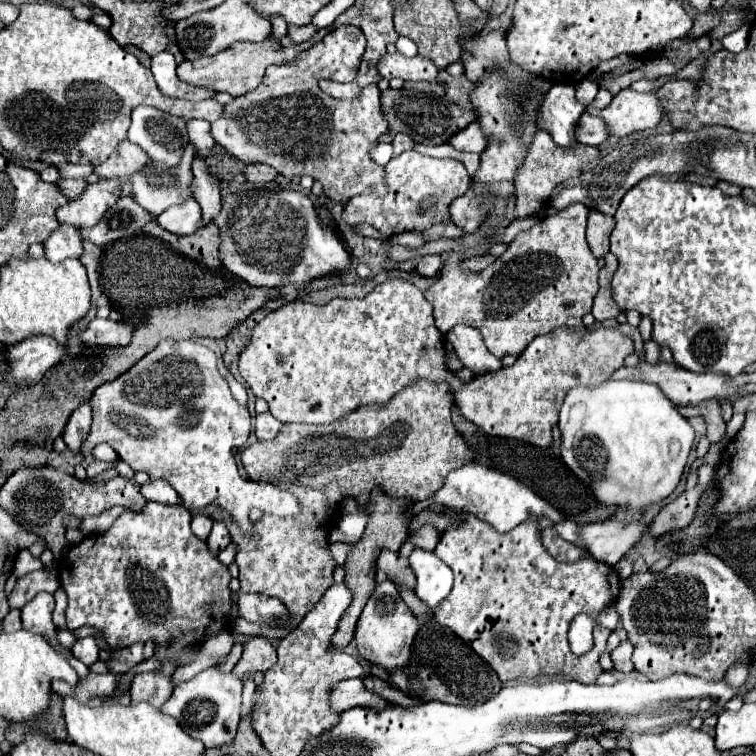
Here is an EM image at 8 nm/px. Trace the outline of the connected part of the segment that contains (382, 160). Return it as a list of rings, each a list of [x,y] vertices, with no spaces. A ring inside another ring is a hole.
[[[380,142],[377,147],[371,151],[370,155],[377,164],[386,165],[393,155],[392,145]]]

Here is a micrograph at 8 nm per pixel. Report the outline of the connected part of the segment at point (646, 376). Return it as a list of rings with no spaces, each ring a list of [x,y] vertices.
[[[641,361],[637,367],[629,369],[629,367],[621,367],[617,369],[611,379],[633,379],[633,381],[645,381],[645,383],[653,383],[657,385],[667,399],[671,399],[675,405],[697,405],[705,399],[729,399],[735,393],[741,393],[739,387],[729,385],[729,377],[725,375],[715,375],[715,373],[693,373],[687,371],[683,367],[677,365],[667,365],[667,363],[659,363],[659,365],[649,365],[647,361]]]

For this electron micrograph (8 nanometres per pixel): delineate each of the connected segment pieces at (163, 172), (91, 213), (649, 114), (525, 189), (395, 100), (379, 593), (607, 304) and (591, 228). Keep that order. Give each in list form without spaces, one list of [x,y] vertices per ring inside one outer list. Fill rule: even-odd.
[[[187,145],[179,167],[163,167],[151,163],[147,169],[131,177],[135,201],[155,217],[173,205],[185,203],[191,197],[191,161],[193,145]]]
[[[101,179],[97,183],[89,183],[87,191],[79,199],[73,199],[57,209],[57,221],[77,229],[93,227],[101,221],[105,211],[117,203],[119,195],[121,185],[117,179]]]
[[[623,89],[613,97],[609,107],[601,111],[589,109],[589,113],[601,115],[601,119],[605,119],[609,135],[625,137],[635,131],[653,129],[661,121],[663,109],[655,93],[637,93],[633,89]]]
[[[537,131],[533,137],[533,143],[525,155],[525,165],[519,167],[519,175],[517,175],[517,183],[515,183],[515,215],[517,219],[527,219],[537,215],[543,207],[547,207],[551,191],[567,179],[575,179],[577,175],[581,175],[583,169],[587,169],[599,155],[597,147],[589,147],[589,145],[581,145],[577,143],[577,147],[557,147],[553,141],[553,137],[547,131]]]
[[[387,89],[381,93],[381,103],[383,103],[383,113],[385,119],[389,121],[389,131],[393,135],[397,133],[407,133],[411,135],[417,143],[427,143],[427,145],[441,145],[445,143],[453,133],[465,129],[471,121],[475,121],[477,113],[473,109],[463,109],[455,103],[449,103],[445,99],[429,97],[423,93],[407,91],[407,89]]]
[[[385,579],[383,583],[379,583],[375,587],[373,595],[369,597],[369,601],[357,621],[355,643],[357,643],[359,657],[365,659],[367,663],[379,665],[387,673],[391,673],[393,669],[407,667],[411,661],[411,645],[413,645],[413,639],[415,639],[419,627],[421,627],[419,619],[403,603],[395,583]]]
[[[613,253],[605,255],[605,267],[599,273],[599,293],[595,297],[595,305],[593,305],[593,317],[597,321],[603,319],[613,319],[619,315],[619,307],[615,305],[613,297],[611,297],[611,277],[617,269],[617,257]]]
[[[589,211],[587,243],[595,257],[603,257],[609,251],[609,235],[613,227],[615,219],[611,215],[601,215],[601,211]]]

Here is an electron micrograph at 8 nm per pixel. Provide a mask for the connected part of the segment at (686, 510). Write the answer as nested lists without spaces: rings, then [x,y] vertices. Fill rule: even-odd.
[[[691,489],[691,491],[683,491],[673,503],[665,505],[659,515],[653,519],[651,527],[649,527],[649,535],[651,537],[661,537],[667,531],[673,529],[683,529],[691,523],[697,503],[699,503],[701,491],[699,489]]]

